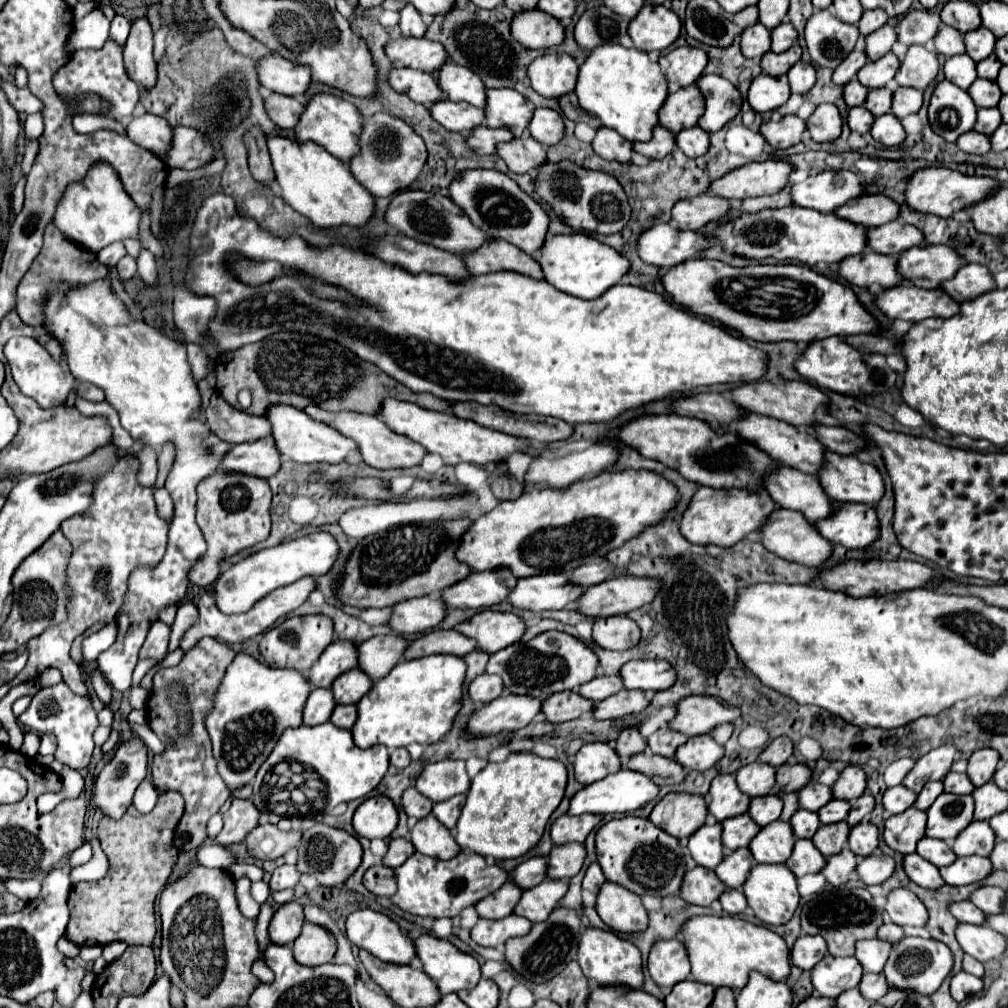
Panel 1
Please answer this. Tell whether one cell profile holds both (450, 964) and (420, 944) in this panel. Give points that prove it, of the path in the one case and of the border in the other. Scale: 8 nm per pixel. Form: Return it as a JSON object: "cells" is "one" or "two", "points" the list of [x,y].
{"cells":"one","points":[[439,954]]}

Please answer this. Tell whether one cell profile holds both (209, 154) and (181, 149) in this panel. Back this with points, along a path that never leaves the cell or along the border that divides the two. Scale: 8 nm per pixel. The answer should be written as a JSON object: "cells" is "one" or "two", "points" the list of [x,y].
{"cells":"one","points":[[195,154]]}

